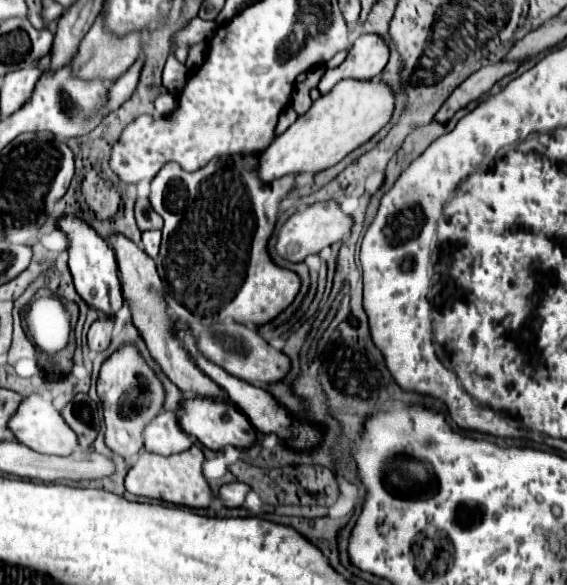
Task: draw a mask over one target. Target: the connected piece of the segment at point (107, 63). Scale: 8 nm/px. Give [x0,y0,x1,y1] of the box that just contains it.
[68,18,142,86]

